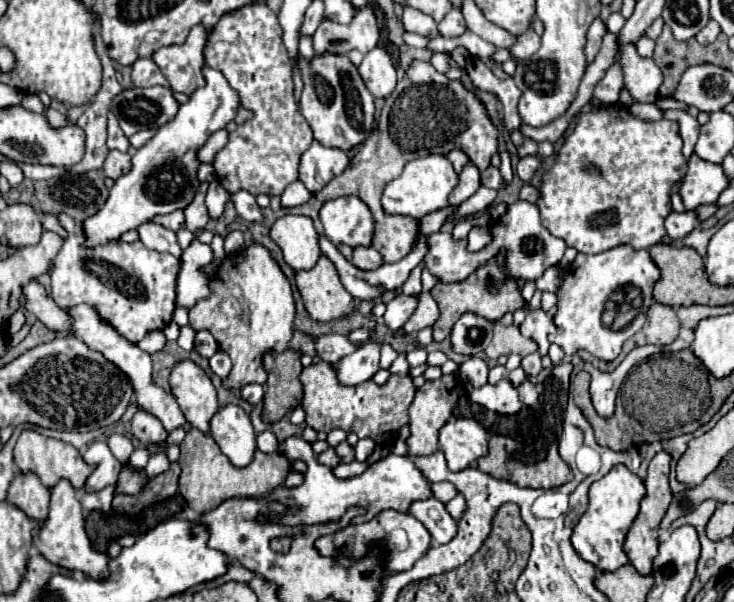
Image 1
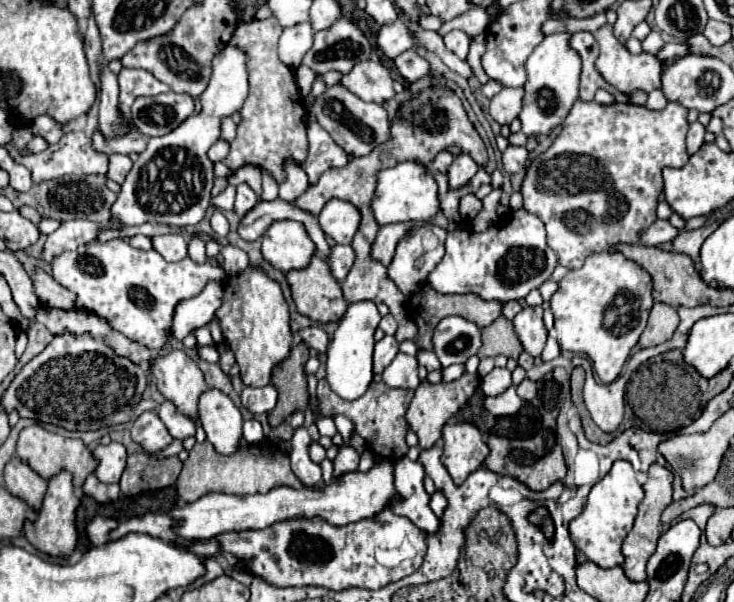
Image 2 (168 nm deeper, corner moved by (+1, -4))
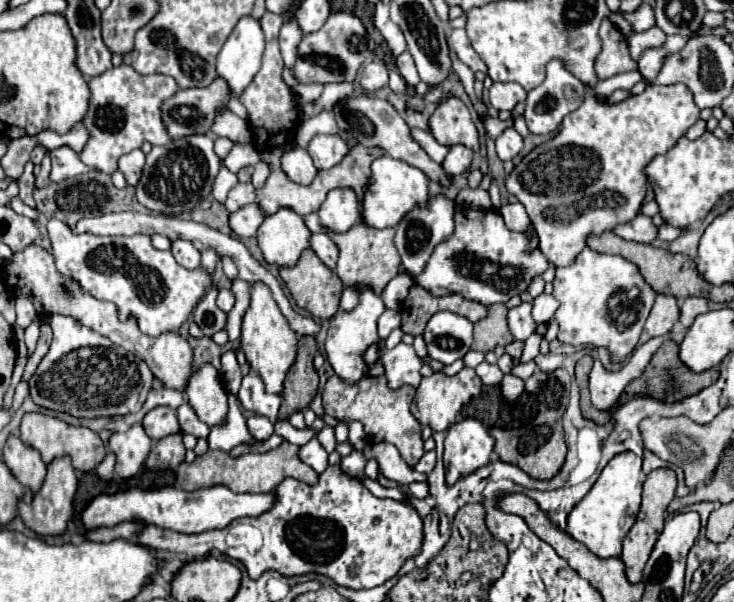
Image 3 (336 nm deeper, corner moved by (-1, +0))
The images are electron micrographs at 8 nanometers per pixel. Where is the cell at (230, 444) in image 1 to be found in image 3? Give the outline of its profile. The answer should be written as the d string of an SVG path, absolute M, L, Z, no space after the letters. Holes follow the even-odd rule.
M205 363L191 373L183 387L183 395L195 409L197 417L207 425L219 425L227 415L227 389L221 381L219 371Z

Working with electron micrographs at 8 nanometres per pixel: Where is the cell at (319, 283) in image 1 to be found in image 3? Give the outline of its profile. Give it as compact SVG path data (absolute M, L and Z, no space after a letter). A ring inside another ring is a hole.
M305 249L301 253L301 257L299 257L295 267L281 267L279 275L285 281L285 285L289 287L295 303L301 309L307 309L313 317L317 317L317 319L331 319L335 315L335 311L339 309L343 283L329 267L325 267L325 265L321 265L321 261L317 261L317 255L311 249Z

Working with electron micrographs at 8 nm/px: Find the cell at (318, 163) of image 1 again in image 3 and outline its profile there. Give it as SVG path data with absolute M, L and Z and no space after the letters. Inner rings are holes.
M315 135L307 145L307 153L317 169L331 169L345 157L347 151L349 145L337 135Z

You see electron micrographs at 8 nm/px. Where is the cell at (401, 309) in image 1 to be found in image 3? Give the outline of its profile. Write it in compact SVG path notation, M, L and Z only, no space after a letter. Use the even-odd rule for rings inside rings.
M387 309L387 311L379 317L379 339L381 339L381 341L387 339L389 333L391 333L393 329L397 329L399 325L401 325L401 315L399 315L399 311Z

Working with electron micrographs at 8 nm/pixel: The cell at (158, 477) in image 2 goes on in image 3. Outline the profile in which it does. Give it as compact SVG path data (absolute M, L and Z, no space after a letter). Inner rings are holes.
M175 433L153 445L145 465L149 469L177 469L177 465L183 461L185 461L183 433Z

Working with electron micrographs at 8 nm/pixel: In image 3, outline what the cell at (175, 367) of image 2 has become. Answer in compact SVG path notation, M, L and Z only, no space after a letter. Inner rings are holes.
M29 245L27 249L13 253L13 257L9 261L5 261L1 267L1 279L13 295L31 299L39 315L43 315L43 317L69 315L69 317L77 319L81 325L97 331L99 335L111 339L113 343L125 347L127 351L135 353L139 359L143 359L149 365L153 375L165 387L171 387L171 389L185 387L185 377L189 377L189 373L193 371L191 369L193 349L187 343L187 339L181 337L179 333L173 333L173 331L151 337L139 329L135 317L127 317L125 321L121 321L119 311L113 303L105 303L105 301L95 299L85 289L81 289L81 285L75 279L61 275L55 267L55 257L51 251L45 251L39 245Z

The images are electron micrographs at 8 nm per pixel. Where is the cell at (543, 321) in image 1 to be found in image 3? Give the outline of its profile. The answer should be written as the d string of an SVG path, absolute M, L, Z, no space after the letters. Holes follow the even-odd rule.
M521 303L509 309L507 321L509 321L509 331L519 341L525 341L531 333L535 333L535 327L537 327L537 323L531 317L531 303Z

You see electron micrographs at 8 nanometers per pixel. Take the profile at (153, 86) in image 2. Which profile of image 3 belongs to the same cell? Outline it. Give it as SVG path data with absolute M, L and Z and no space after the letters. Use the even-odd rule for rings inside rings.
M119 65L93 77L89 81L89 91L89 109L83 117L89 141L79 153L79 159L85 165L111 175L117 171L119 157L139 149L145 141L151 145L169 145L173 141L161 119L161 105L179 91L173 77L163 73L139 75L133 67Z

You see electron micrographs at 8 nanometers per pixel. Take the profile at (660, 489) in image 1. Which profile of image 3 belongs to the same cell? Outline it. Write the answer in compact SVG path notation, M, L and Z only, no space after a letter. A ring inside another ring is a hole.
M655 469L647 475L645 483L643 483L643 503L641 503L641 511L637 515L635 525L631 527L631 531L625 535L623 539L623 551L621 551L621 561L625 563L625 573L629 583L639 583L641 581L641 573L643 567L649 559L649 553L663 529L663 521L665 521L665 509L671 503L671 499L675 497L675 487L677 487L677 477L673 469Z

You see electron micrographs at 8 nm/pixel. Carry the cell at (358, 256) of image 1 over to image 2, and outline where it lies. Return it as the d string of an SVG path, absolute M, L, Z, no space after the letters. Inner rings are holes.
M335 245L331 247L331 261L329 261L329 267L331 267L331 273L333 277L343 283L347 273L351 271L355 263L355 251L351 245Z

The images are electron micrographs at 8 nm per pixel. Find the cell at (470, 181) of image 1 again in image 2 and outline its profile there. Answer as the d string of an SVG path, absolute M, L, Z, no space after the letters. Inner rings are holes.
M457 155L451 169L447 171L449 177L449 189L461 189L469 183L469 179L479 171L477 163L469 155Z

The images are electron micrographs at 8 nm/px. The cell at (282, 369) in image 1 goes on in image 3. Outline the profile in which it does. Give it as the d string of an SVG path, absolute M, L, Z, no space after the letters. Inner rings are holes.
M301 337L297 361L293 369L289 369L285 379L279 419L287 419L291 413L303 411L313 401L319 387L319 375L313 367L315 353L317 353L315 337Z

